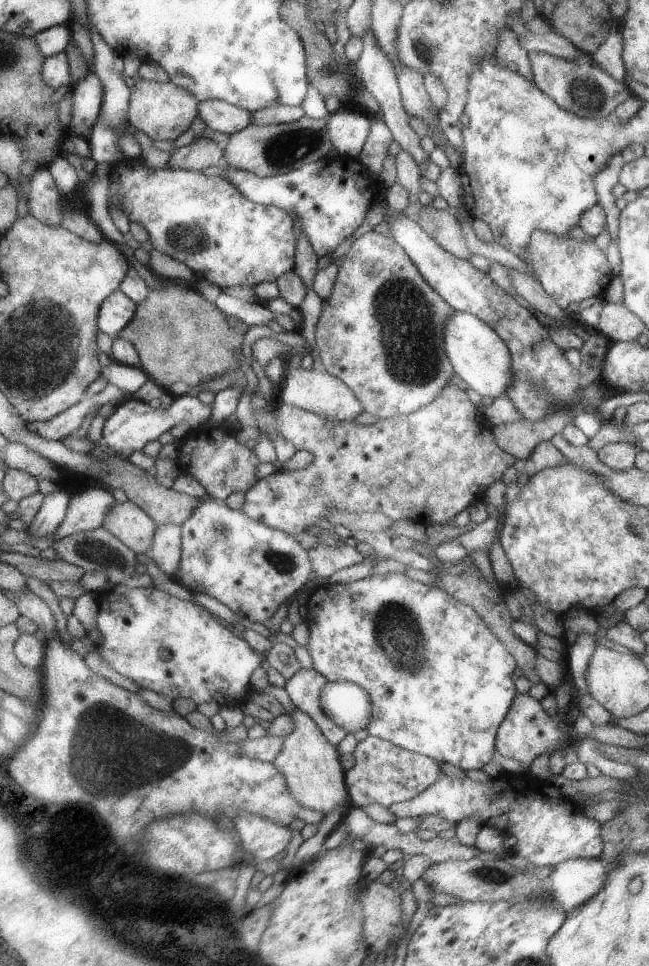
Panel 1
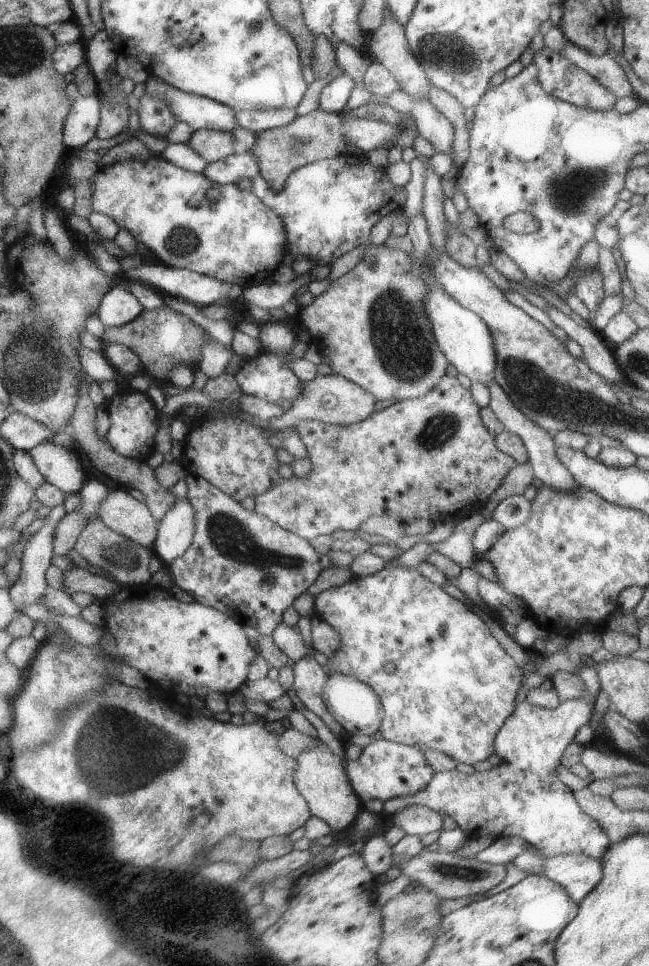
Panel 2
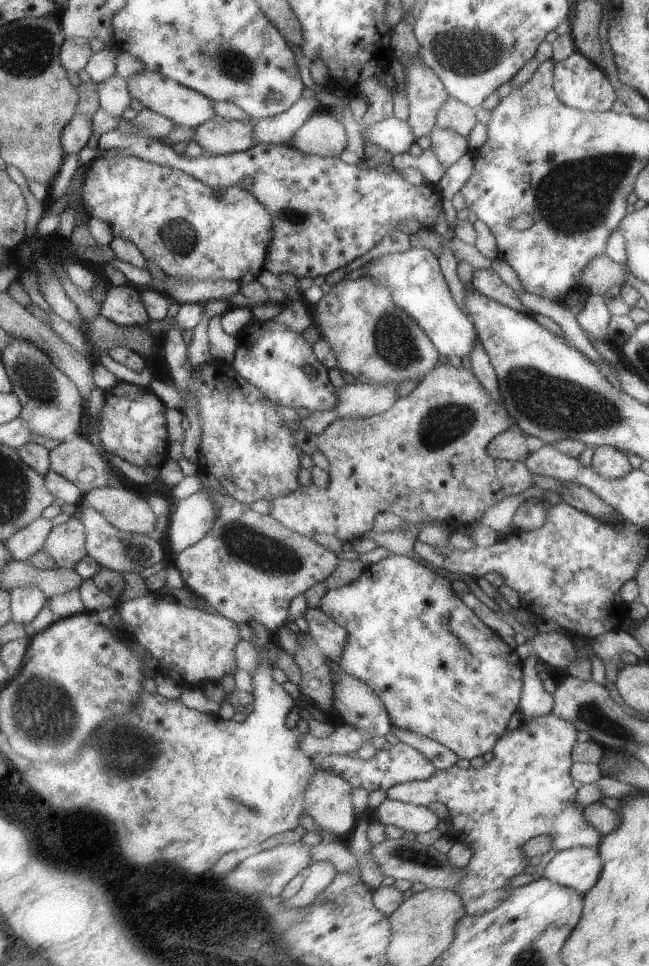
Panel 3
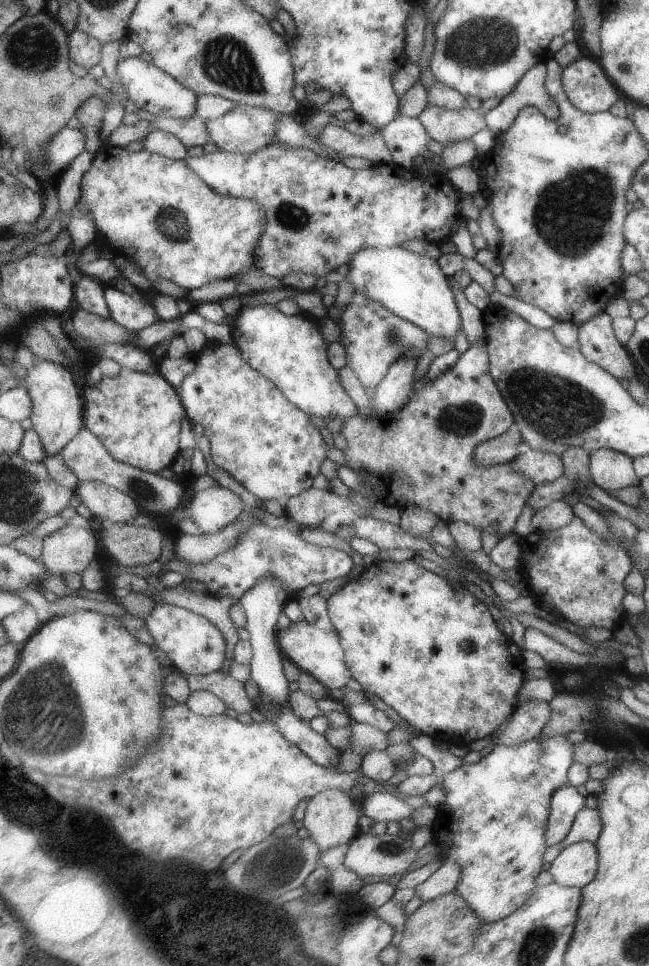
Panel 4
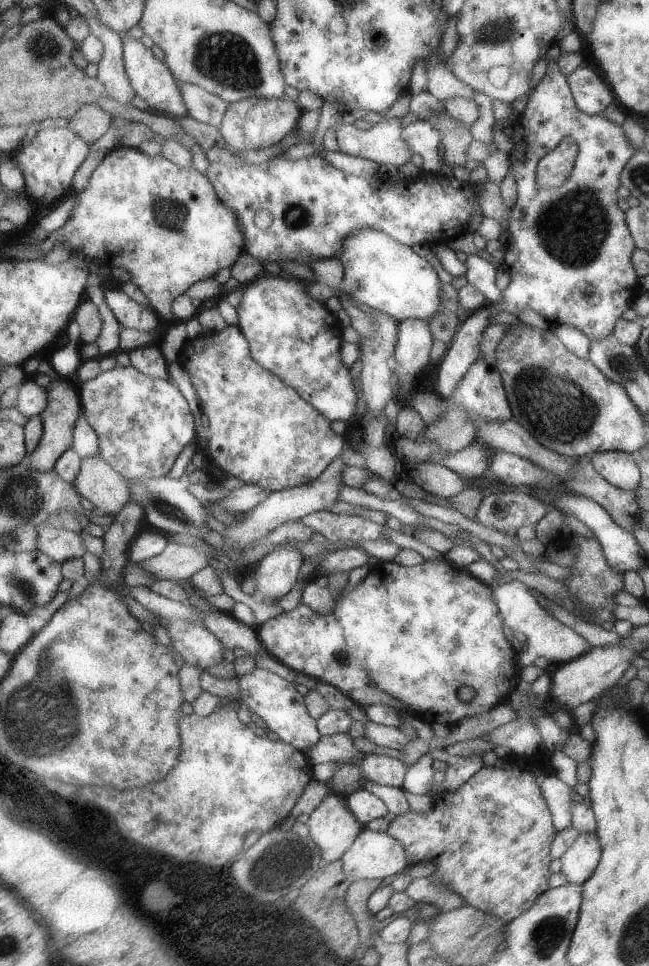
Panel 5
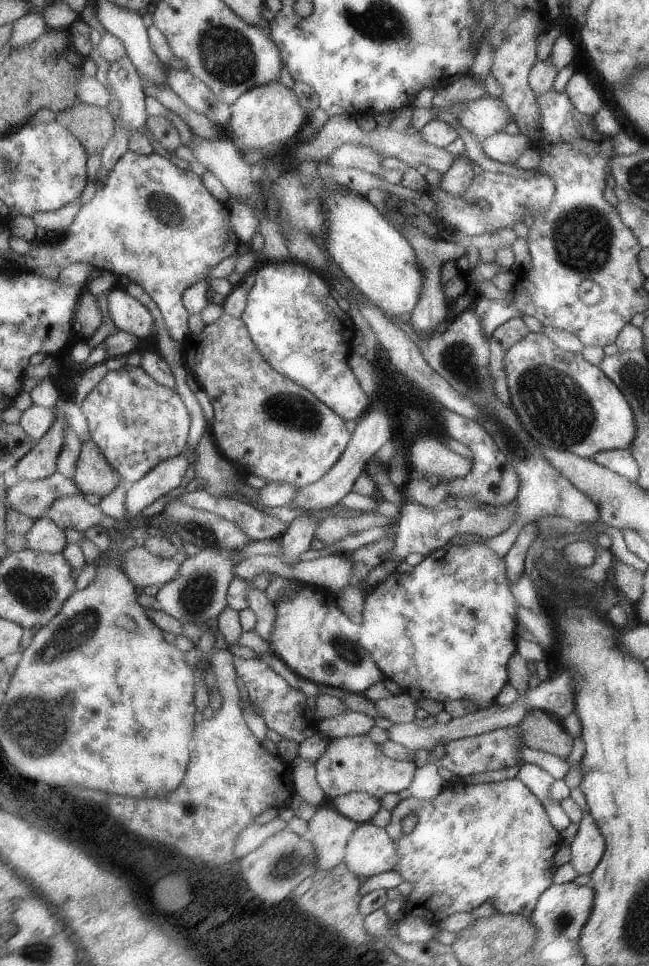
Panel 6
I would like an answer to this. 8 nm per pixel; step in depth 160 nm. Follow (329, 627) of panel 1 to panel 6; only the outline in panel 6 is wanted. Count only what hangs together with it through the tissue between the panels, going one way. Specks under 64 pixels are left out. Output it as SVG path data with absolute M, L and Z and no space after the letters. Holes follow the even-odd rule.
M455 540L447 542L440 554L430 554L415 566L412 574L398 573L390 579L376 585L374 590L365 598L362 626L358 628L358 643L373 656L375 663L384 673L386 679L393 680L402 688L404 693L411 694L416 700L432 698L436 702L446 700L469 700L480 708L486 708L489 703L497 700L500 691L509 683L507 669L510 657L516 652L516 642L519 636L519 626L516 611L519 602L511 591L511 584L506 577L506 563L504 557L496 554L484 541L456 543Z

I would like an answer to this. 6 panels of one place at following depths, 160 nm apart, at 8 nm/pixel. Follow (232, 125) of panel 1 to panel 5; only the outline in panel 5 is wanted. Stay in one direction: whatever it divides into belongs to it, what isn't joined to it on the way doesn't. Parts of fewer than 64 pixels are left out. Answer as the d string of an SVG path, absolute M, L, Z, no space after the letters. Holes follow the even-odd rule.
M130 31L123 32L122 36L125 42L127 71L139 96L144 98L152 108L160 113L165 113L176 118L190 115L179 80L169 64L166 61L162 62L154 54L154 50L144 44L143 39L133 37Z

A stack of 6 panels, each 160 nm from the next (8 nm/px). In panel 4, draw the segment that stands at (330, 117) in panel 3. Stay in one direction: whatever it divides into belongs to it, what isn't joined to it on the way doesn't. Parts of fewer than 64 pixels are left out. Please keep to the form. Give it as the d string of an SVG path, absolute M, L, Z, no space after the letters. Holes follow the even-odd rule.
M328 125L317 139L320 146L343 156L368 158L372 164L393 163L393 156L381 135L382 129L376 129L369 135L355 135L345 127Z

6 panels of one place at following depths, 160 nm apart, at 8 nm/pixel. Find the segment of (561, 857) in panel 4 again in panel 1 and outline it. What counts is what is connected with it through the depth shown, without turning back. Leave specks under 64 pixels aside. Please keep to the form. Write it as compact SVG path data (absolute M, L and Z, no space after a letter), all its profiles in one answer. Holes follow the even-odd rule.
M598 858L569 859L558 864L548 878L554 901L567 913L573 912L604 888L608 872L607 864Z

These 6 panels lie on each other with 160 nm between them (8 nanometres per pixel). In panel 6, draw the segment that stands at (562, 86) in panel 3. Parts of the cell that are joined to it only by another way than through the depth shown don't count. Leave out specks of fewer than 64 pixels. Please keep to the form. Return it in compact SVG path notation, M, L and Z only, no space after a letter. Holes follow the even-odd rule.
M580 68L570 77L564 91L576 110L584 116L594 117L604 106L598 86Z

